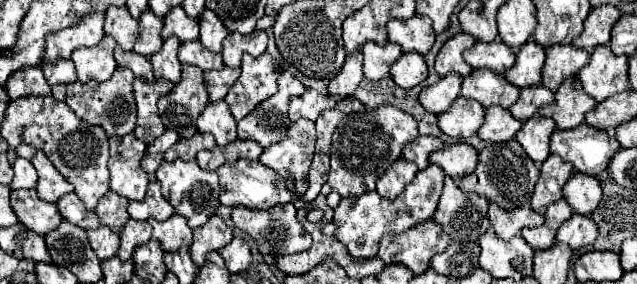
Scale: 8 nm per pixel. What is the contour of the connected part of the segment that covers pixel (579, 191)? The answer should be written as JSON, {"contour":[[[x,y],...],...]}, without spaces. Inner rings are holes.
{"contour":[[[574,173],[564,185],[564,199],[578,215],[590,215],[602,199],[602,187],[596,177],[586,173]]]}

